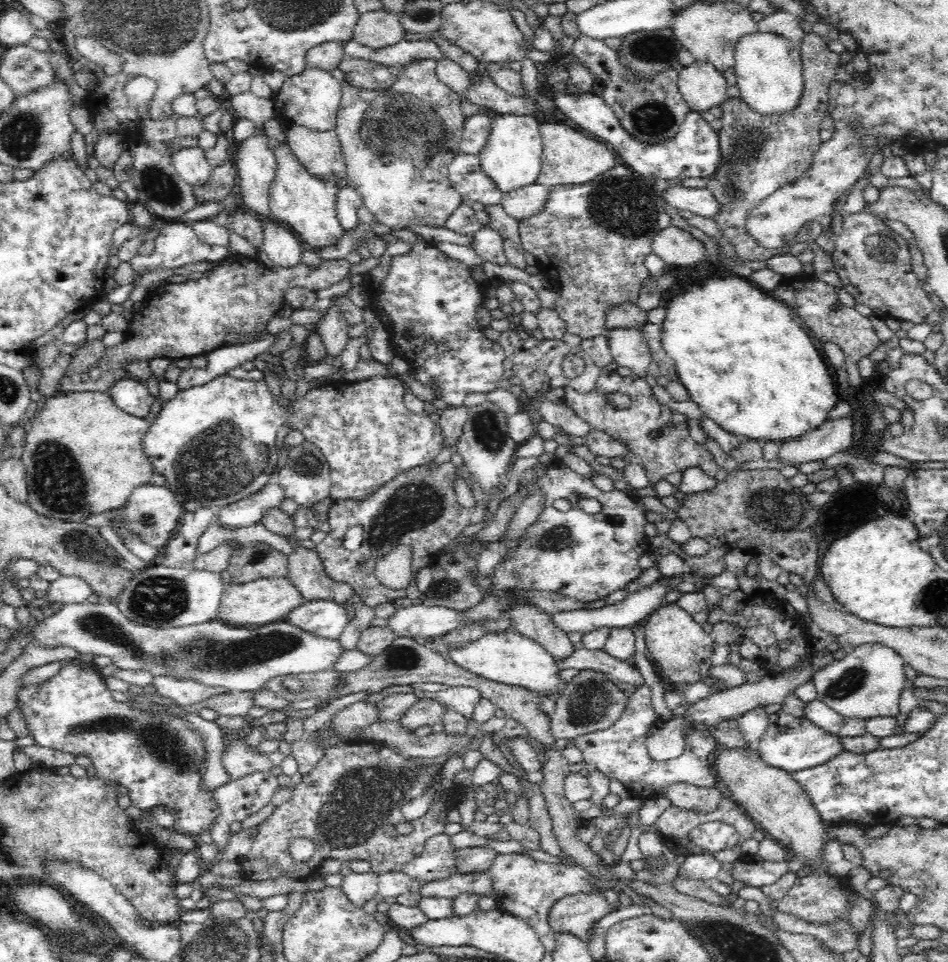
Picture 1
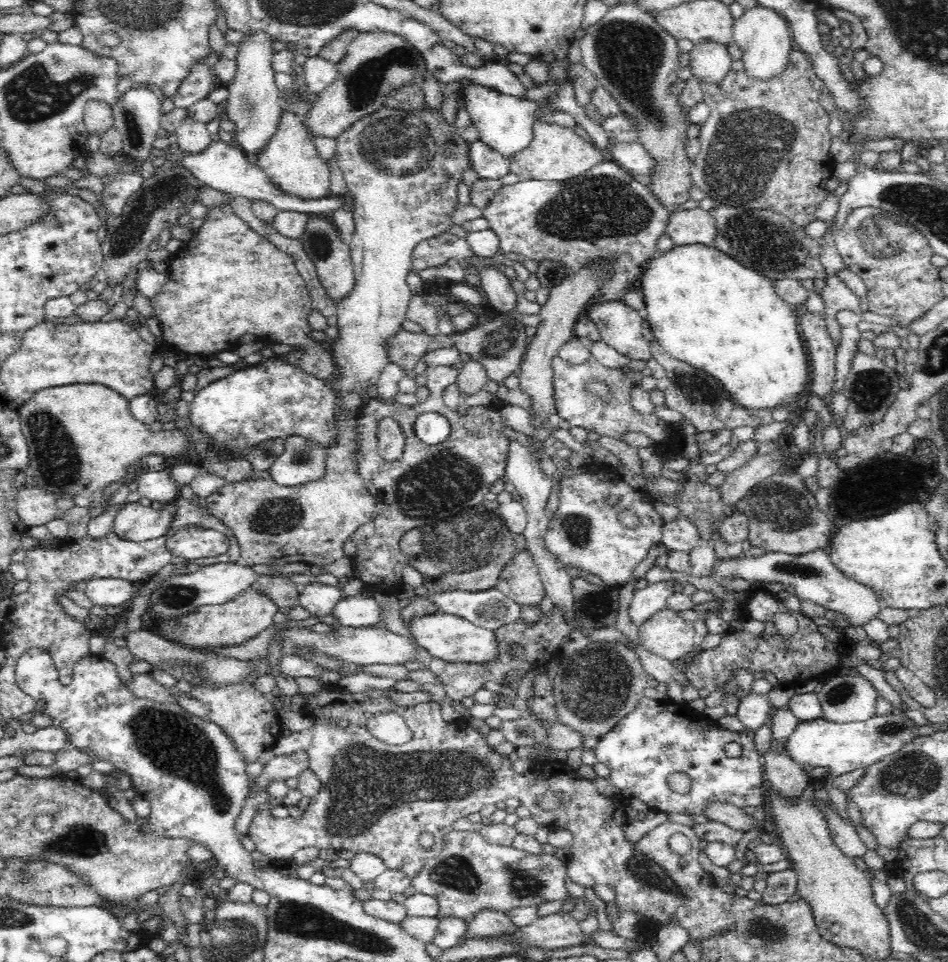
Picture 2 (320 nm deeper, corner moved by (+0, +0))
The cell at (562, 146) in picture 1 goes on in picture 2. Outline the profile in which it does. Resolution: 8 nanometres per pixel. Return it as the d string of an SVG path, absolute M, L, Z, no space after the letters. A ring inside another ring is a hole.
M536 120L530 144L510 158L509 172L517 174L522 180L560 182L580 176L606 159L603 150L584 141L576 131Z

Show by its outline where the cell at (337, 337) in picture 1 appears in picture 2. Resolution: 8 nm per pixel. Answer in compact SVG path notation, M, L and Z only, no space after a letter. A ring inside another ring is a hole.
M308 216L305 233L299 238L299 242L306 251L306 255L316 266L320 283L324 286L326 293L338 306L340 301L344 300L352 292L355 284L351 248L348 246L347 240L340 236L339 231L328 220L318 216Z

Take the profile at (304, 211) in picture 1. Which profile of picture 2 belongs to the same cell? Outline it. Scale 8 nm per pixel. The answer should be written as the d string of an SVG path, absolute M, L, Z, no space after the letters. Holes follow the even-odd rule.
M283 111L272 140L256 159L256 164L287 195L299 200L320 200L331 194L328 163L318 153L299 115L292 111Z

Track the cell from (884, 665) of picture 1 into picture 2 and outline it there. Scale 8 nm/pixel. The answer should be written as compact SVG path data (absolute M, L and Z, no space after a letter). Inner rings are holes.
M836 675L828 677L817 693L822 719L836 723L866 722L875 714L878 691L863 676Z

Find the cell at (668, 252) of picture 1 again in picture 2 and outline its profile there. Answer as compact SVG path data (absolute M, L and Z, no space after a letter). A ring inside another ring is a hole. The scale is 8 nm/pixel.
M696 207L674 213L666 224L665 232L674 246L713 246L715 220L708 211Z

